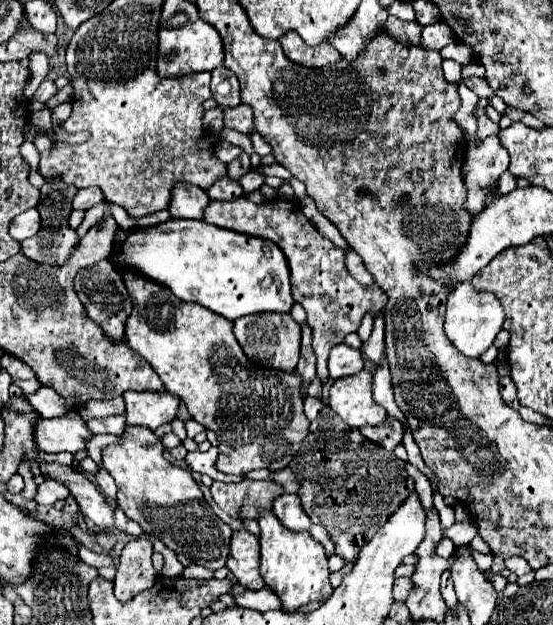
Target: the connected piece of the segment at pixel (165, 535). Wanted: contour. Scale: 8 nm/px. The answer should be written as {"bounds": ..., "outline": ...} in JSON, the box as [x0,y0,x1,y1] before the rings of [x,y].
{"bounds":[103,427,233,571],"outline":[[[127,427],[123,441],[103,449],[103,467],[115,479],[119,507],[129,519],[137,521],[145,533],[153,533],[169,549],[185,555],[195,565],[211,571],[225,567],[233,533],[231,527],[213,513],[191,473],[171,465],[163,457],[163,445],[153,431]]]}

